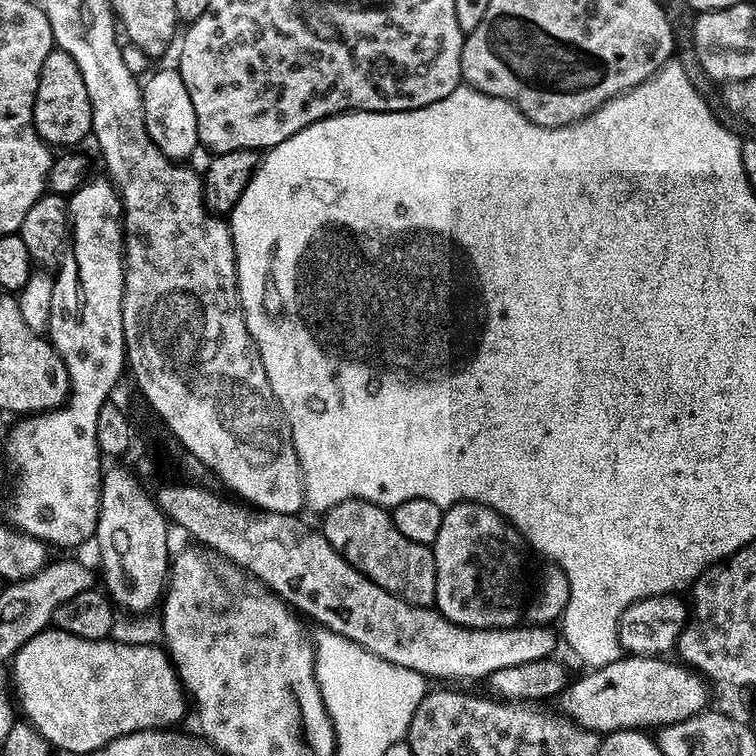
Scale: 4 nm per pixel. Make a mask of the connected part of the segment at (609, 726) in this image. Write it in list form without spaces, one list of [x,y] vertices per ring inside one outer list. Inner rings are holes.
[[[621,655],[606,666],[585,671],[585,676],[577,680],[575,677],[558,697],[559,711],[578,726],[597,734],[659,730],[697,716],[709,707],[709,685],[699,672],[675,663],[659,656]]]

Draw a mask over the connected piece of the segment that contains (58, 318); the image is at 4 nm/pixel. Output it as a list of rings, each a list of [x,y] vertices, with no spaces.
[[[85,182],[79,189],[67,197],[68,201],[68,226],[70,229],[70,247],[66,253],[67,263],[72,263],[72,268],[76,271],[76,276],[68,272],[64,280],[56,278],[53,282],[53,301],[50,307],[50,318],[47,339],[51,340],[53,348],[62,358],[66,370],[70,374],[70,386],[72,391],[68,393],[67,400],[58,408],[51,408],[49,412],[37,412],[25,415],[8,432],[8,441],[4,444],[4,452],[8,455],[8,464],[12,467],[12,472],[16,477],[12,480],[12,501],[5,506],[4,512],[7,523],[11,527],[17,528],[20,532],[30,534],[34,538],[44,541],[49,546],[57,544],[60,548],[72,548],[75,544],[84,544],[93,539],[98,526],[98,514],[100,513],[100,477],[102,475],[102,453],[98,446],[98,410],[109,403],[112,391],[116,388],[116,383],[120,380],[120,375],[126,372],[126,353],[124,351],[124,331],[122,330],[122,298],[124,297],[124,226],[122,223],[122,209],[120,207],[120,194],[111,183],[92,184]]]

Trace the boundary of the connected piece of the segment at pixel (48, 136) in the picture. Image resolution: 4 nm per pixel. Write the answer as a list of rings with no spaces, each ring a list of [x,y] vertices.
[[[59,50],[46,54],[32,103],[32,124],[40,139],[49,146],[76,146],[79,140],[89,139],[92,130],[90,94],[86,94],[86,82],[82,82],[82,74],[78,74],[78,66],[74,66],[74,58],[70,58],[70,54]]]

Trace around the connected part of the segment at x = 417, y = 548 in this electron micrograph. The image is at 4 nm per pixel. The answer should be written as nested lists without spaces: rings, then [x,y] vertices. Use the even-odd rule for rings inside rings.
[[[343,500],[323,513],[324,537],[370,582],[382,586],[390,594],[419,608],[431,608],[436,603],[436,563],[431,547],[422,542],[410,542],[394,526],[392,513],[379,504],[365,500]]]

